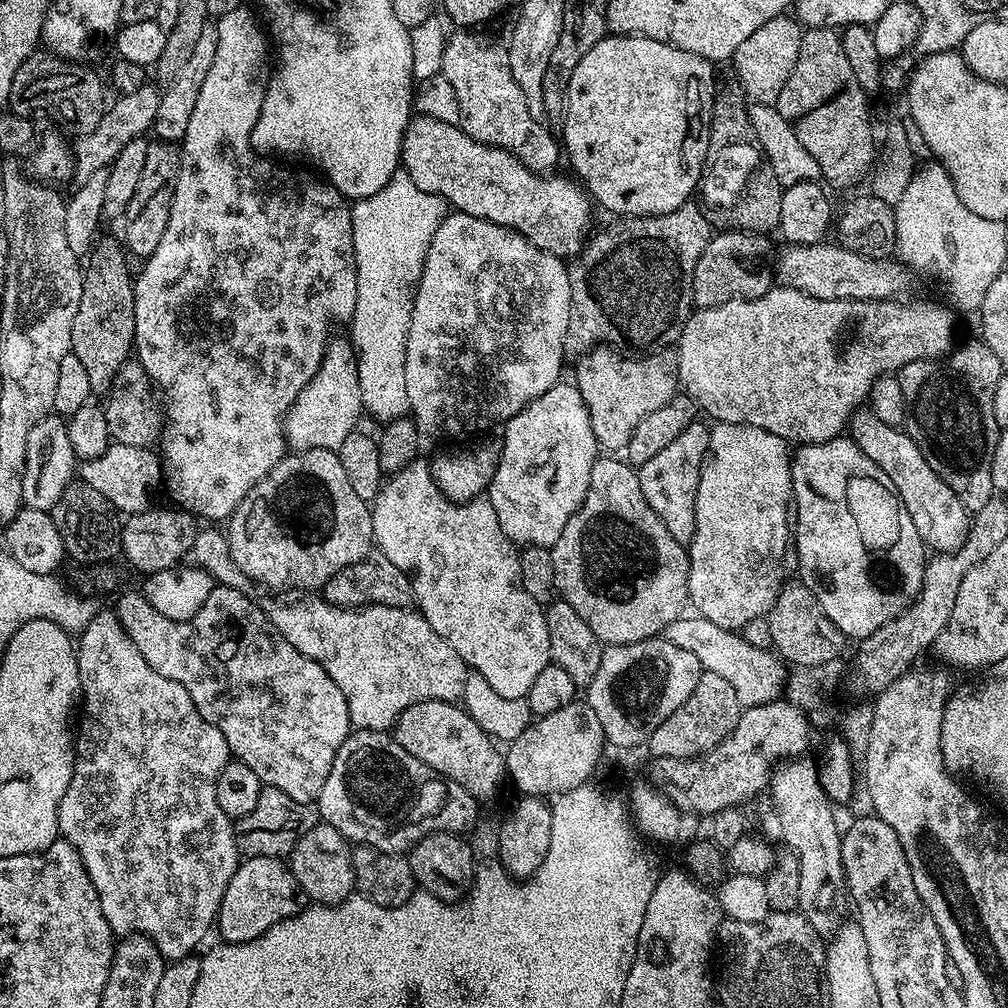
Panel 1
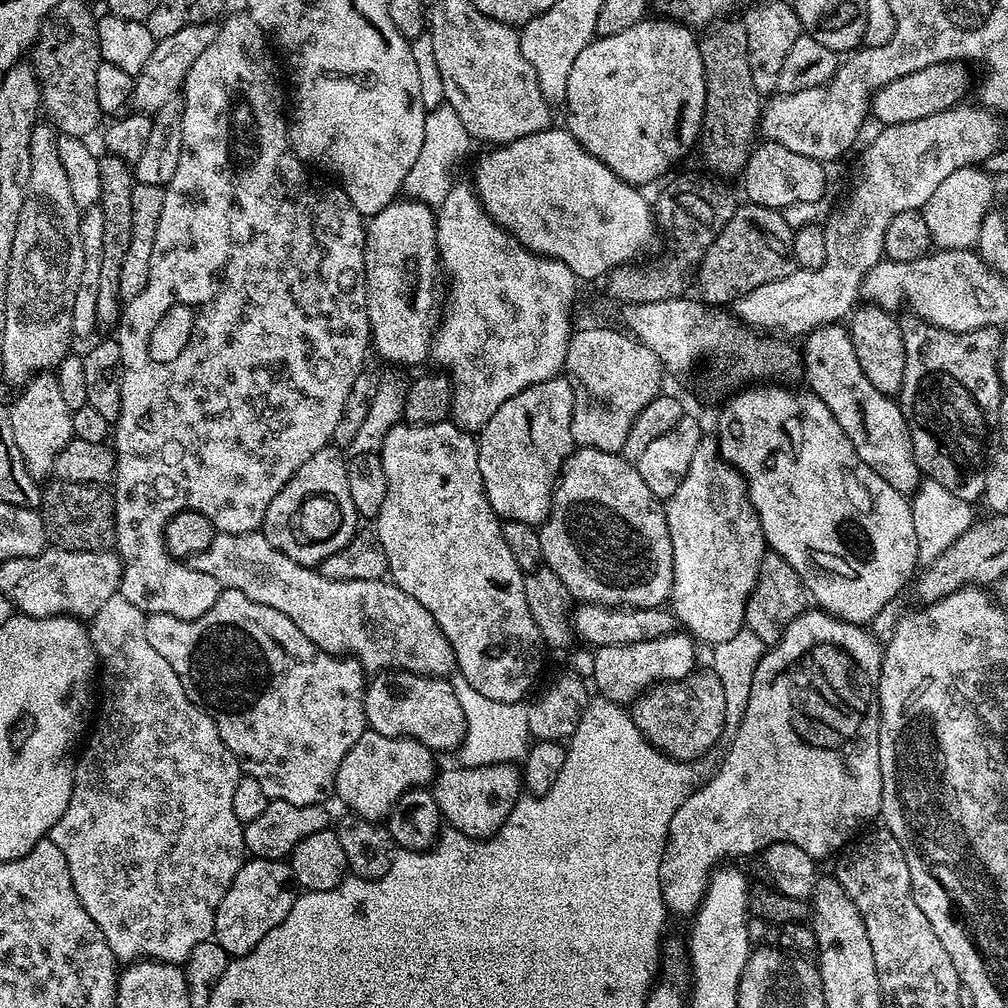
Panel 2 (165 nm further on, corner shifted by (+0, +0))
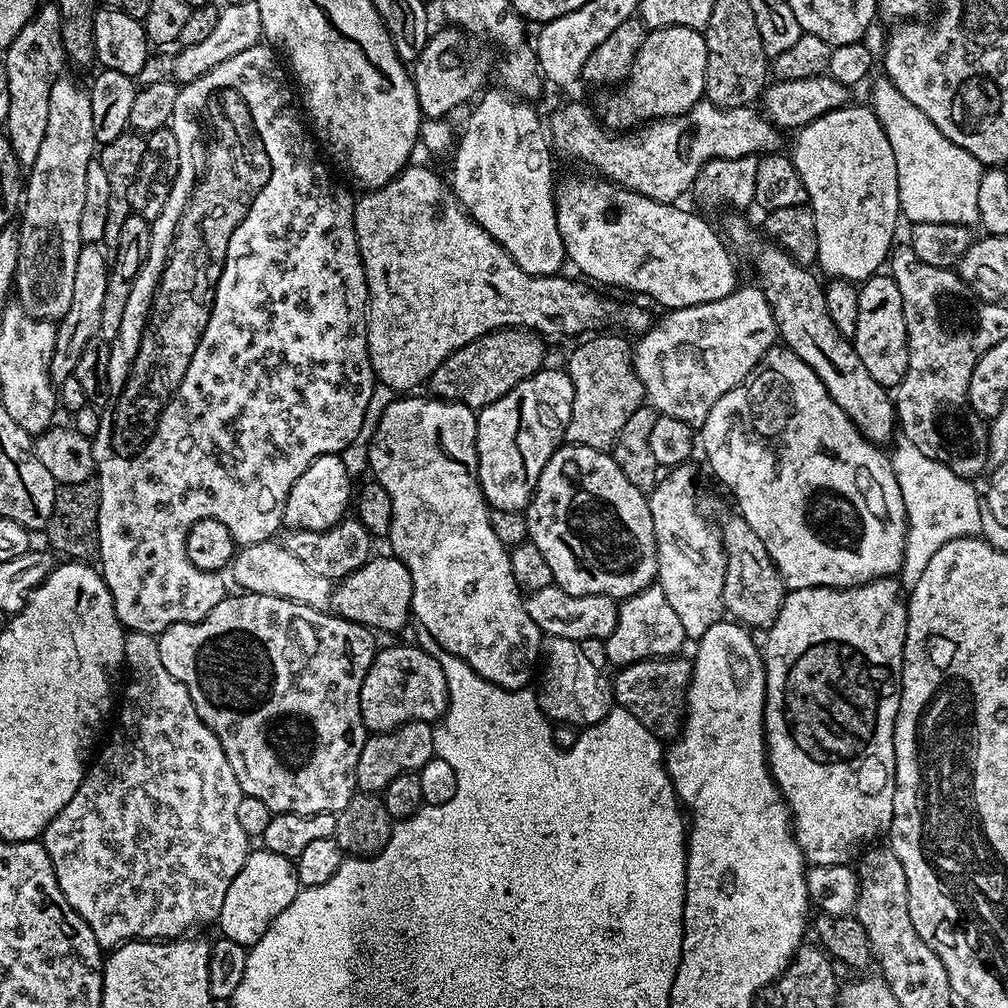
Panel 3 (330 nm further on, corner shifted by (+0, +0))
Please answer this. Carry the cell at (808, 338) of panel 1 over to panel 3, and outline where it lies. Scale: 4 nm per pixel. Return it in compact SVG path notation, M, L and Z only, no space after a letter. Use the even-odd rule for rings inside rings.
M409 166L398 173L386 186L365 191L363 194L365 195L364 197L359 197L356 200L354 230L358 238L360 257L364 263L364 280L368 283L368 357L372 363L375 379L379 383L385 384L386 387L392 388L396 394L408 394L419 389L416 387L423 380L425 383L434 374L434 370L438 370L438 366L447 356L454 354L462 346L474 342L480 336L485 336L488 332L495 332L501 328L519 328L523 326L525 329L531 330L544 338L549 338L548 336L576 336L575 338L580 338L585 334L599 333L601 330L623 330L625 333L636 332L635 334L643 334L654 323L654 316L651 316L642 305L619 304L616 300L607 300L606 297L599 296L596 292L591 292L587 288L589 285L579 279L576 279L577 281L567 280L564 274L554 276L526 274L526 270L522 270L522 266L518 266L514 262L514 258L510 258L510 254L506 251L504 245L492 239L492 236L482 230L482 226L475 224L468 216L468 213L461 208L458 198L446 183L445 177L443 180L438 173L431 172L428 168Z

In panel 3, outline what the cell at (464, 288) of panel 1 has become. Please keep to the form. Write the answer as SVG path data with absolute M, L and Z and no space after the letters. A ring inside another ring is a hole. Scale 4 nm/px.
M495 87L475 101L464 137L455 145L450 187L473 222L503 244L526 274L554 276L563 269L566 257L556 221L549 133L529 101Z

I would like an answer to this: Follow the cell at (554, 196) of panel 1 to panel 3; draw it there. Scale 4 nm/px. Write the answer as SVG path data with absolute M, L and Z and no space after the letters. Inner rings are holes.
M593 179L564 180L561 184L559 181L554 192L556 221L562 234L564 255L581 272L581 277L589 276L584 278L641 292L642 295L657 300L664 310L714 302L736 291L738 281L732 256L728 253L729 245L722 239L721 233L717 229L716 233L702 217L695 216L692 212L683 212L675 203L652 201L642 194L616 187L609 180Z

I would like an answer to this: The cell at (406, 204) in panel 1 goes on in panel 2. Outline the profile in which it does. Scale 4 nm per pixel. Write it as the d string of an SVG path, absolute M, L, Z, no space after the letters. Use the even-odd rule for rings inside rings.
M448 103L427 109L428 117L422 138L422 154L418 154L418 162L410 166L410 174L406 174L402 189L405 197L420 200L433 210L439 210L446 202L446 194L452 189L454 177L452 166L456 159L474 144L472 135L462 126L462 118L458 118L458 110Z

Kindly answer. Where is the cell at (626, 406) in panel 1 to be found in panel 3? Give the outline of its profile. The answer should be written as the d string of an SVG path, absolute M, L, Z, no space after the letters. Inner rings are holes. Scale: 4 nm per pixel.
M592 334L569 354L566 371L574 386L574 406L564 435L567 443L611 449L630 414L645 403L644 387L632 361L633 345L623 338L620 334Z

